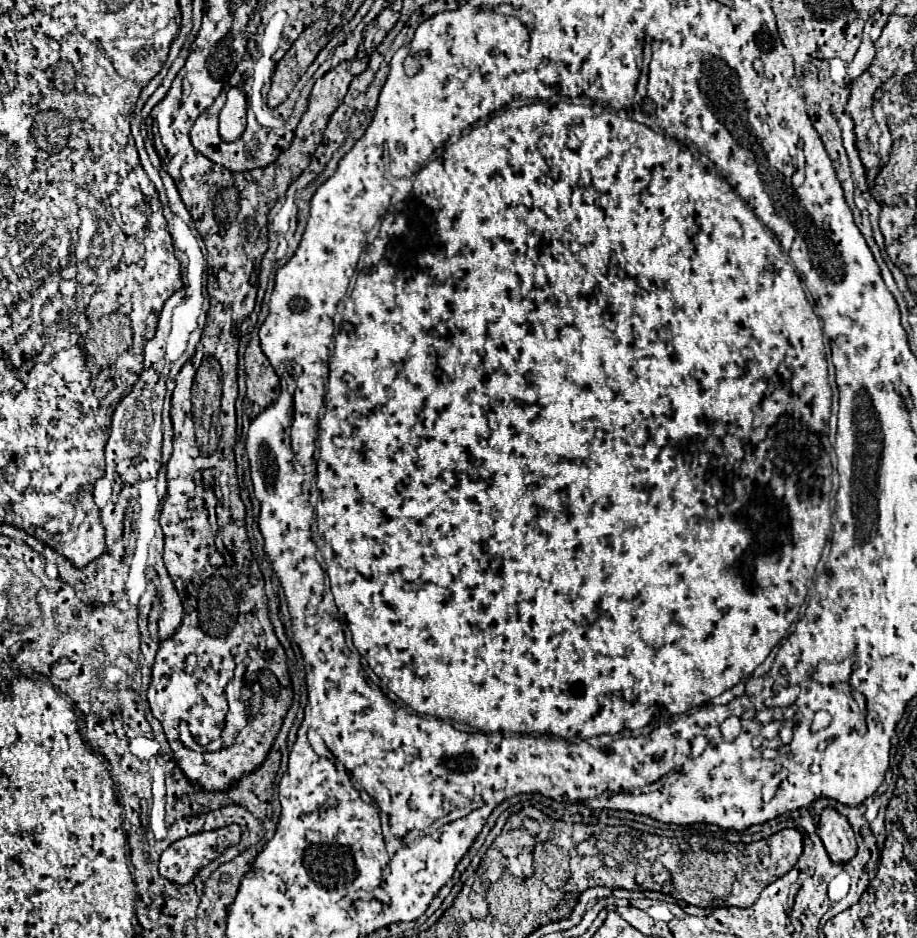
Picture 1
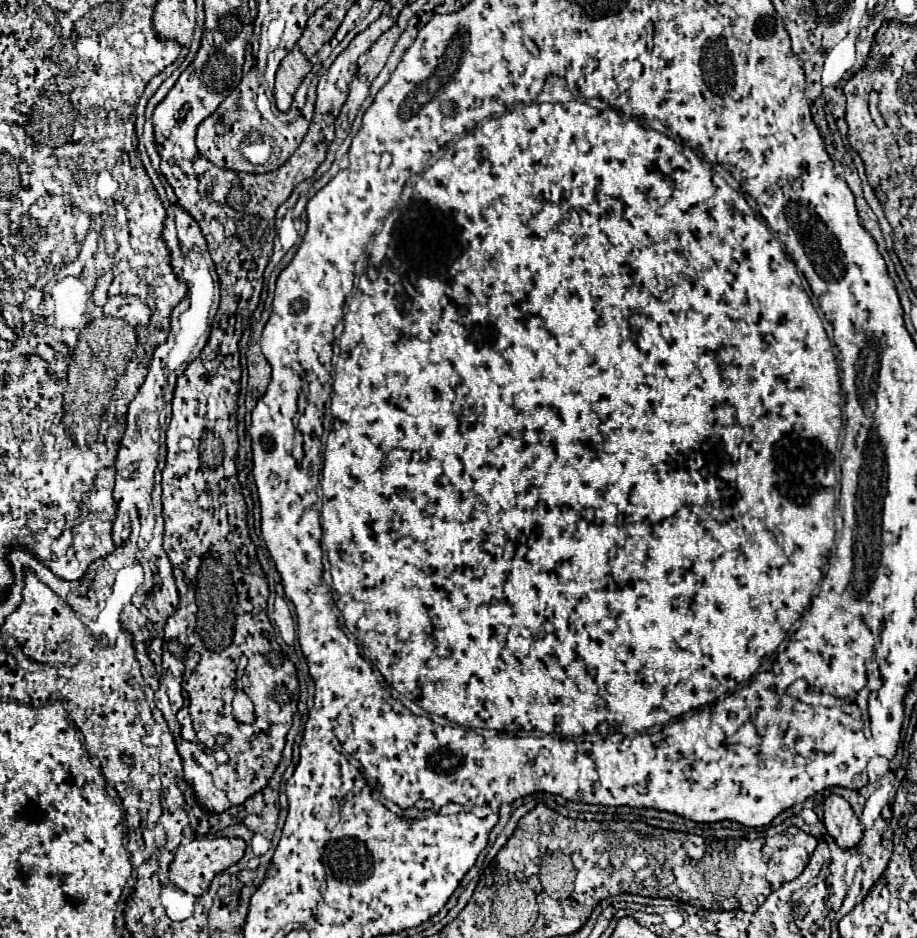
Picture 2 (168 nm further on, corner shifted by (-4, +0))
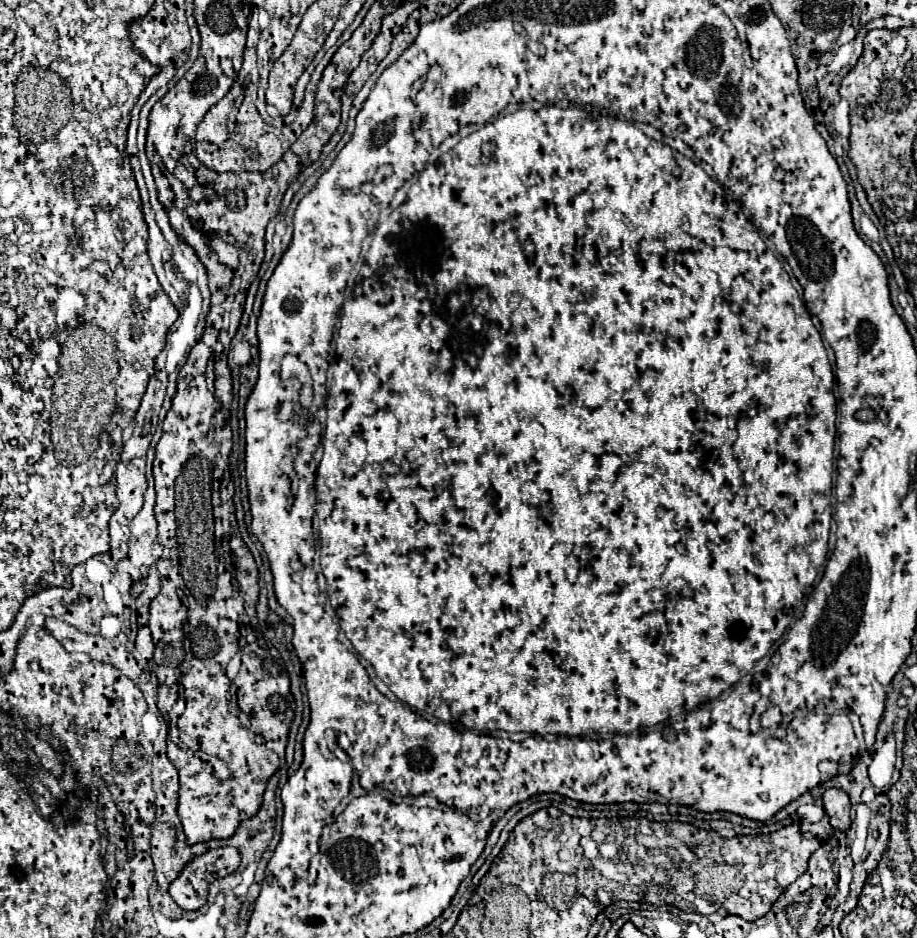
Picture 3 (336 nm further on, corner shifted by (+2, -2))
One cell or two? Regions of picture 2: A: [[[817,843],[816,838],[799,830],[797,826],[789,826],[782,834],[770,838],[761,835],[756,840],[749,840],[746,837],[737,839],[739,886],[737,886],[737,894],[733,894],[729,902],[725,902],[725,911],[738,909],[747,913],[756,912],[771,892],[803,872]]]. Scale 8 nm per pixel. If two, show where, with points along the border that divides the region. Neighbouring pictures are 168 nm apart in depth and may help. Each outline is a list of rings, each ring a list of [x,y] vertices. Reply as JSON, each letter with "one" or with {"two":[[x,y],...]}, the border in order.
{"A":"one"}

